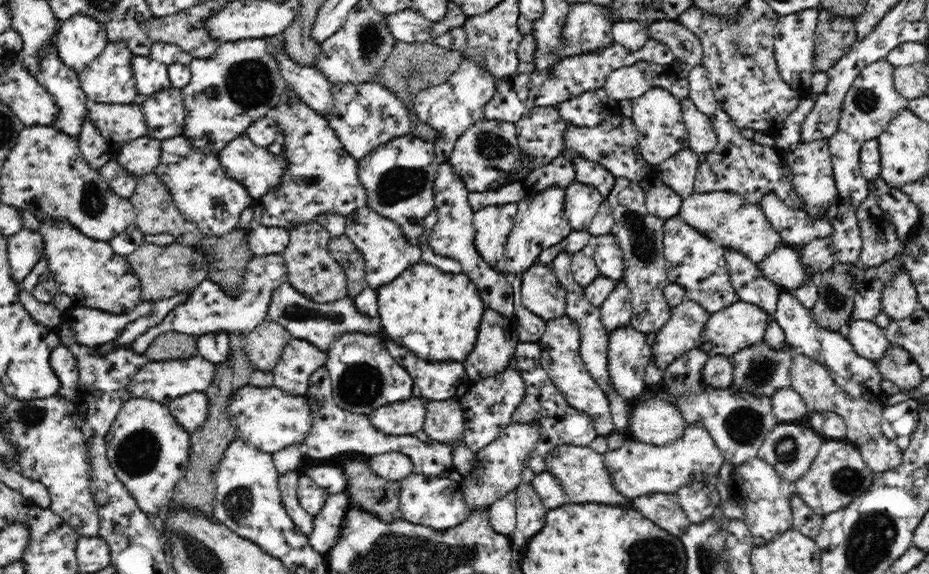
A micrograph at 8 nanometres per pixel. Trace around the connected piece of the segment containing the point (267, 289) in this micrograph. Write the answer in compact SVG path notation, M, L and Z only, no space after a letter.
M282 253L253 255L248 261L244 284L237 297L228 297L219 285L205 279L194 291L186 295L184 302L172 308L160 324L152 326L144 334L138 336L132 343L132 349L138 354L144 354L155 338L170 331L195 336L208 332L239 332L247 335L258 324L267 320L266 310L268 310L272 292L287 281L288 275Z

